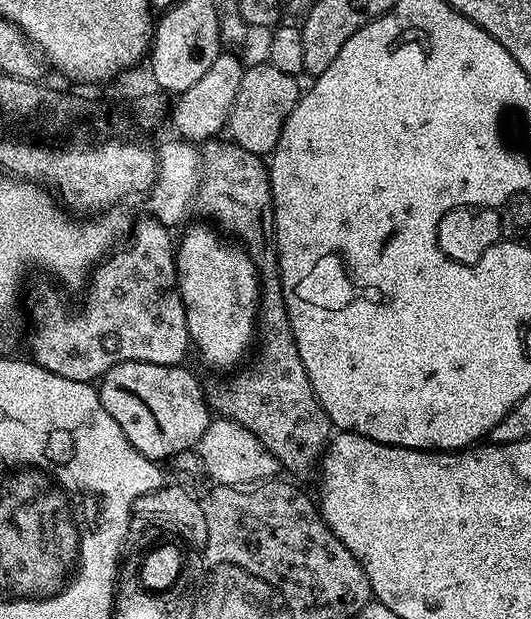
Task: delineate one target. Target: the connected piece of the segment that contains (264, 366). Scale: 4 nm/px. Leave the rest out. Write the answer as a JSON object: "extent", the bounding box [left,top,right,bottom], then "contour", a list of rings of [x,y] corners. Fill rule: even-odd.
{"extent":[196,139,335,478],"contour":[[[212,139],[204,142],[200,146],[199,156],[201,158],[201,180],[197,186],[197,196],[196,200],[201,201],[201,209],[205,213],[210,213],[217,221],[223,221],[227,223],[238,242],[247,250],[250,257],[257,262],[260,272],[263,274],[261,277],[261,299],[259,302],[259,349],[261,345],[261,354],[257,358],[254,356],[252,360],[248,362],[244,367],[238,368],[236,372],[232,374],[233,377],[229,381],[229,385],[213,385],[207,389],[207,400],[209,403],[210,410],[214,414],[220,415],[222,417],[229,417],[235,423],[239,423],[243,427],[247,427],[247,431],[251,431],[254,435],[261,440],[263,445],[267,447],[267,451],[271,451],[271,455],[275,455],[275,459],[280,463],[282,470],[286,474],[292,475],[294,478],[305,477],[309,472],[316,470],[318,468],[319,462],[321,460],[321,454],[325,451],[325,446],[329,444],[331,440],[331,434],[334,432],[335,426],[332,421],[330,421],[327,411],[323,411],[323,407],[319,403],[319,399],[315,395],[315,391],[311,387],[311,379],[307,375],[307,371],[303,367],[303,359],[299,359],[299,351],[297,350],[297,344],[295,343],[295,335],[291,331],[289,326],[289,313],[285,309],[285,296],[281,293],[281,275],[277,272],[275,268],[275,253],[271,248],[271,242],[274,240],[275,234],[273,232],[273,188],[269,182],[269,166],[258,154],[252,153],[251,151],[243,151],[243,147],[234,145],[228,140],[221,141],[222,139]]]}

